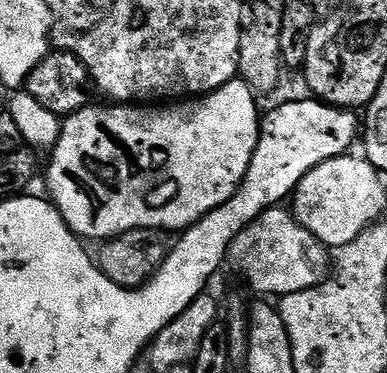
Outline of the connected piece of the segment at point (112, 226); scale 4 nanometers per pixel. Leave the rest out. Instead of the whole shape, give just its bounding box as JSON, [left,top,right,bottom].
[45,78,259,242]

